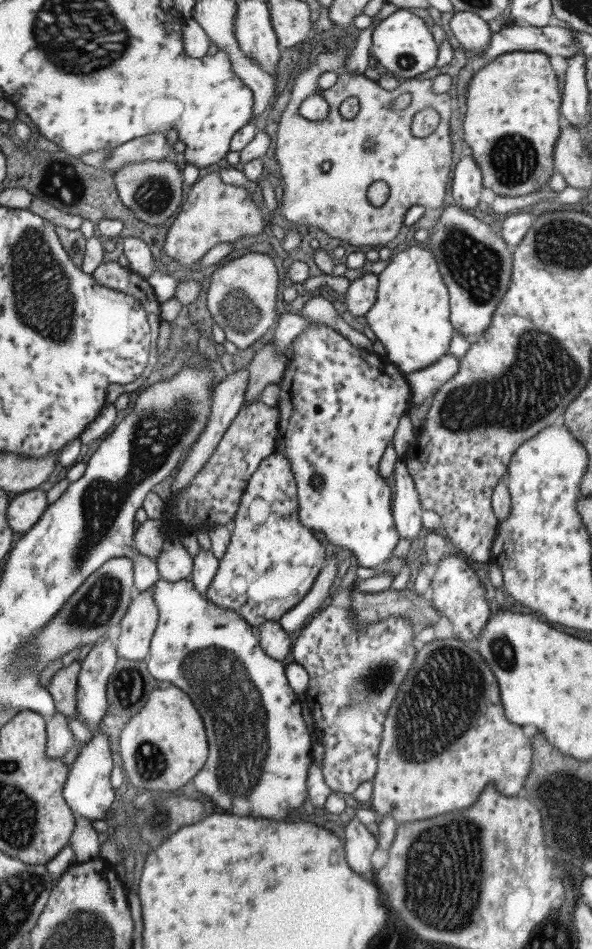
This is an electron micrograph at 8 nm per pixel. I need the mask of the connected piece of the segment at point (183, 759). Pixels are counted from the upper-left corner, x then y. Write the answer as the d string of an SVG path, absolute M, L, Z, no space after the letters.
M176 686L158 688L149 695L140 712L134 714L122 729L119 744L120 750L118 752L122 758L122 768L126 776L130 778L130 783L140 789L165 793L185 788L208 758L208 741L206 740L206 732L204 732L204 722L198 714L196 706L192 704L192 699L188 698L186 692L176 688Z

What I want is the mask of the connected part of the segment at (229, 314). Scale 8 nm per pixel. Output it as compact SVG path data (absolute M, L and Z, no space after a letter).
M248 253L226 262L211 274L207 293L207 305L214 321L224 330L227 340L245 350L260 340L278 320L276 296L280 274L272 257L266 254Z

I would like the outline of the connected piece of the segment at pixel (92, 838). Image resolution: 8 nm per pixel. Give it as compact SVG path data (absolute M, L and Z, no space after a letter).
M77 816L76 828L74 828L69 844L72 845L78 862L88 862L98 857L102 840L103 836L92 828L92 819Z

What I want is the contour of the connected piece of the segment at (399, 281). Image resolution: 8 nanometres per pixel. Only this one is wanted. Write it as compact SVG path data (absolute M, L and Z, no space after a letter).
M412 243L407 250L391 257L386 268L378 275L376 302L365 317L378 341L386 347L386 357L406 374L429 367L430 364L448 353L450 340L454 336L449 302L448 287L442 279L438 261L432 250Z

